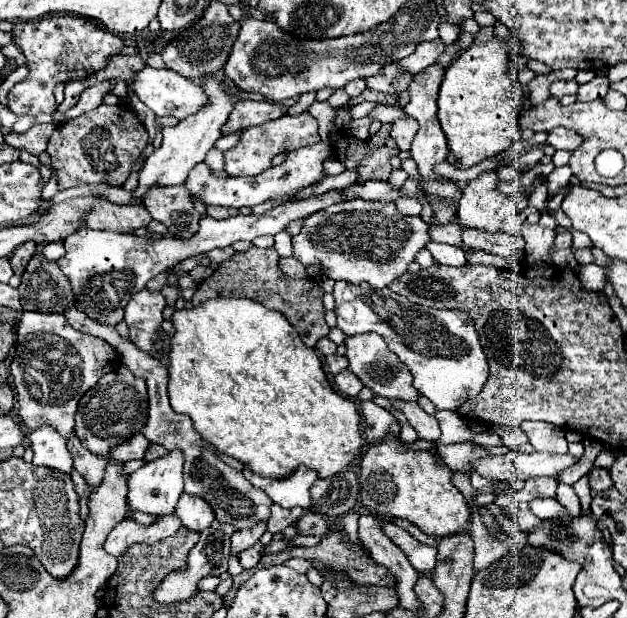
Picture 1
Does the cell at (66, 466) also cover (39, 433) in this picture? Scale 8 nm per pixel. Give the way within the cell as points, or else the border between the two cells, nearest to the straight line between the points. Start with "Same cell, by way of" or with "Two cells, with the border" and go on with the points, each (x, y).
Same cell, by way of (57, 446)

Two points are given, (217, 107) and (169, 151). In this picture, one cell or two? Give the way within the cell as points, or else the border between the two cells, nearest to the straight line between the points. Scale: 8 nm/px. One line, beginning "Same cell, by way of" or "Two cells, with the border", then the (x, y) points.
Same cell, by way of (192, 136)

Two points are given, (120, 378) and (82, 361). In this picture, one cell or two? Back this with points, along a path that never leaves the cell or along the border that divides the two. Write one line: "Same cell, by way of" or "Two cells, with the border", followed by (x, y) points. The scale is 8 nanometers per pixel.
Two cells, with the border (78, 403), (82, 396), (90, 388), (93, 388), (98, 383), (98, 380), (102, 379), (102, 376), (114, 371), (114, 368), (119, 367), (120, 364)

